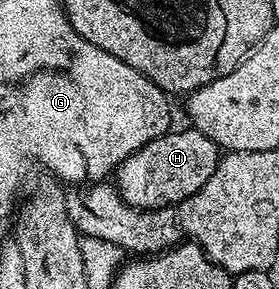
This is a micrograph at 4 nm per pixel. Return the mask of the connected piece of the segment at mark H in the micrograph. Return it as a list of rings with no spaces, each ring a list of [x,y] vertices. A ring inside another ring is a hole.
[[[186,127],[182,133],[166,131],[154,141],[149,141],[142,149],[135,151],[115,170],[117,192],[131,207],[142,211],[168,209],[186,201],[215,171],[219,160],[217,145],[207,139],[198,129]]]

